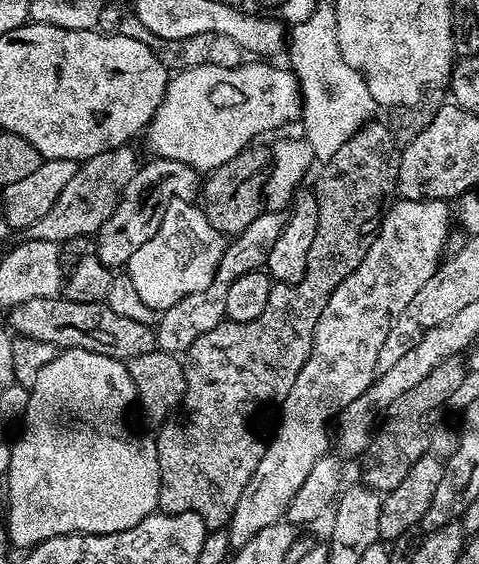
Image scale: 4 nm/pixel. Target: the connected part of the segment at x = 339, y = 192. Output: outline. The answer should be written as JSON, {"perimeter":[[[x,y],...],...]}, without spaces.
{"perimeter":[[[375,123],[363,125],[330,161],[322,165],[323,173],[313,185],[317,202],[317,234],[313,237],[313,246],[309,246],[303,277],[296,284],[276,283],[269,294],[269,302],[265,302],[261,318],[253,318],[253,322],[244,324],[221,323],[209,330],[209,334],[201,334],[201,338],[187,349],[187,389],[181,405],[182,411],[187,411],[187,417],[180,424],[163,426],[168,428],[161,429],[159,437],[153,440],[159,459],[159,508],[162,511],[192,512],[201,517],[211,530],[223,530],[230,525],[233,510],[237,510],[237,502],[241,502],[241,494],[245,494],[245,486],[249,486],[257,462],[261,462],[263,457],[265,440],[255,433],[255,415],[270,404],[278,405],[289,390],[293,390],[293,382],[297,382],[297,374],[301,374],[301,366],[305,366],[311,353],[313,330],[317,318],[321,318],[321,310],[325,310],[333,290],[337,290],[337,286],[341,286],[341,282],[361,266],[383,225],[383,213],[396,195],[401,148],[394,131],[386,123]]]}

